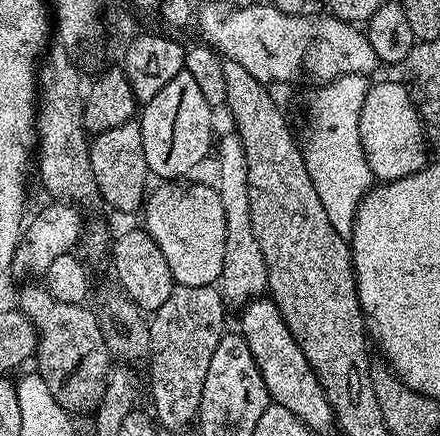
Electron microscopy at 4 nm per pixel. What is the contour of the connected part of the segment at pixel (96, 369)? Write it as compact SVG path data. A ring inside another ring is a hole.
M39 283L24 287L16 304L37 328L36 370L42 375L44 383L48 384L52 396L66 411L93 411L104 396L112 369L112 355L100 330L97 314L87 305L56 300L45 285Z

